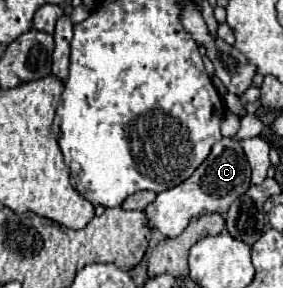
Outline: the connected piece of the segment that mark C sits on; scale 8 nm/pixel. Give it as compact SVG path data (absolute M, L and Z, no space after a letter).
M222 138L210 152L210 156L196 168L196 172L166 192L160 192L152 204L146 206L144 214L150 230L162 232L166 238L176 238L192 220L202 214L226 214L230 204L250 188L250 166L246 162L242 146L232 138Z

